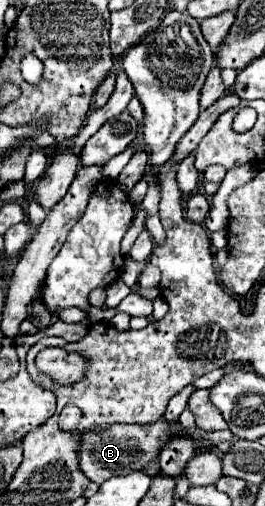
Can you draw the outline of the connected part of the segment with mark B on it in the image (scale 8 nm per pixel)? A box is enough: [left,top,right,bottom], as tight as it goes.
[79,417,233,485]

